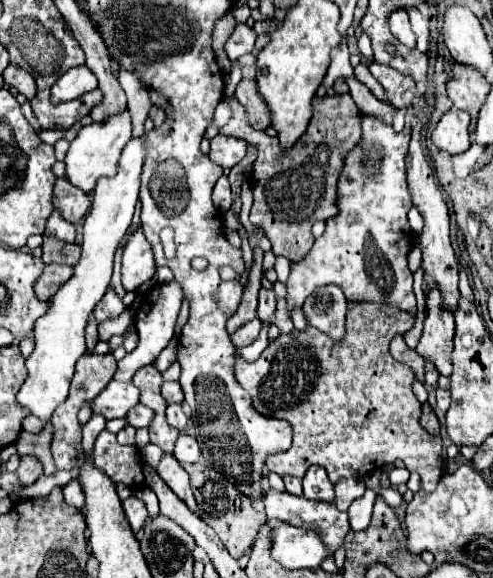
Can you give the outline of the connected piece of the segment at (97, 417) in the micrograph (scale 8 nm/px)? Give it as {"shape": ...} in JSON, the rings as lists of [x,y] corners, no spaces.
{"shape":[[[92,414],[92,418],[82,426],[82,450],[86,450],[88,454],[92,452],[94,440],[98,436],[98,432],[102,432],[106,426],[106,418],[102,418],[102,414]]]}

